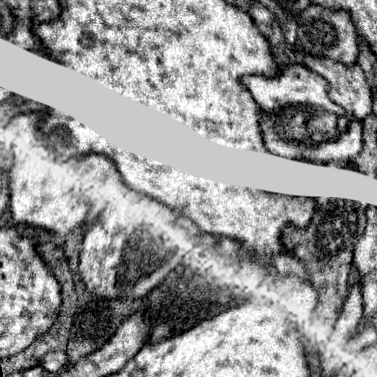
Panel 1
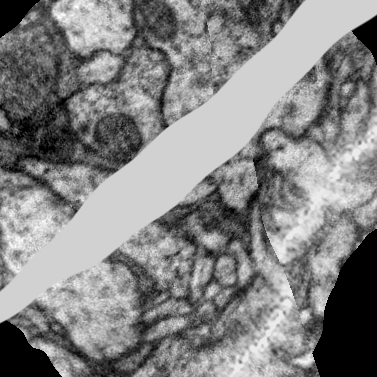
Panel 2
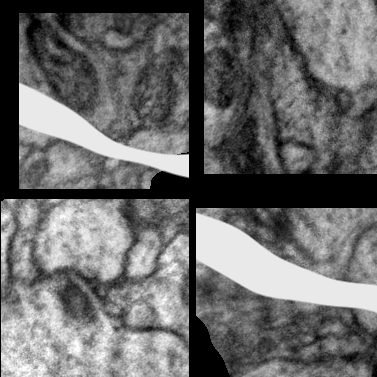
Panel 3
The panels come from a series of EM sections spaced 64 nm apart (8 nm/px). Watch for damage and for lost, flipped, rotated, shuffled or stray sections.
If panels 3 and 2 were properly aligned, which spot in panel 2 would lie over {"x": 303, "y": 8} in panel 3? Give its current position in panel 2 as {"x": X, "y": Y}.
{"x": 39, "y": 209}

